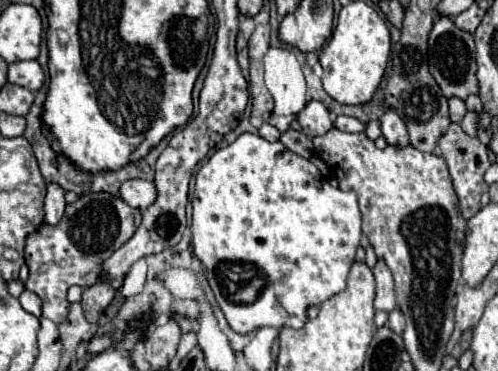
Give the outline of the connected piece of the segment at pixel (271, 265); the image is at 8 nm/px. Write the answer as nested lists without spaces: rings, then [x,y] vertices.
[[[242,133],[232,145],[216,151],[208,163],[204,163],[196,175],[196,185],[194,185],[194,195],[192,195],[192,223],[190,223],[190,231],[192,231],[192,245],[194,245],[194,255],[204,263],[206,267],[206,277],[208,283],[216,295],[218,305],[222,307],[230,327],[236,333],[250,333],[258,327],[292,327],[292,329],[300,329],[306,321],[308,321],[308,307],[312,305],[320,305],[326,299],[330,299],[332,295],[340,293],[346,289],[346,277],[348,271],[354,263],[354,255],[356,249],[360,245],[360,237],[362,237],[362,215],[358,209],[358,197],[352,191],[342,191],[338,187],[332,187],[324,175],[318,171],[318,167],[310,161],[304,159],[292,151],[288,151],[280,141],[270,143],[266,139],[262,139],[260,135],[252,135],[252,133]]]

